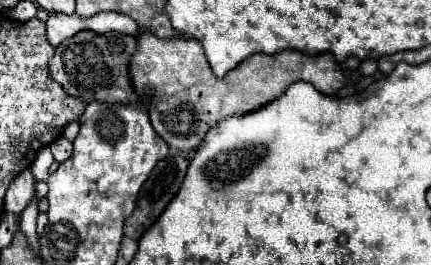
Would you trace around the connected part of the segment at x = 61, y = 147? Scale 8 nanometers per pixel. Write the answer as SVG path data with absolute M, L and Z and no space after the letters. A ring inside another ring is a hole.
M61 136L55 144L49 144L49 148L51 148L53 158L55 158L57 162L65 162L65 160L71 156L71 152L73 152L73 142L69 142L67 138Z

